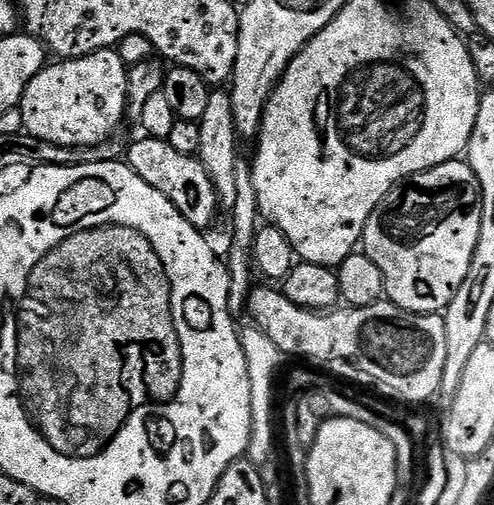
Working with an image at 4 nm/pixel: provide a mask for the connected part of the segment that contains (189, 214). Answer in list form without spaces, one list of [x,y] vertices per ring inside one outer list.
[[[140,137],[137,143],[128,143],[126,147],[126,162],[129,167],[146,181],[158,193],[162,193],[190,221],[190,225],[207,229],[216,219],[216,211],[221,210],[220,199],[214,189],[214,181],[210,181],[210,173],[202,165],[195,154],[187,155],[174,149],[166,139],[149,139]]]

